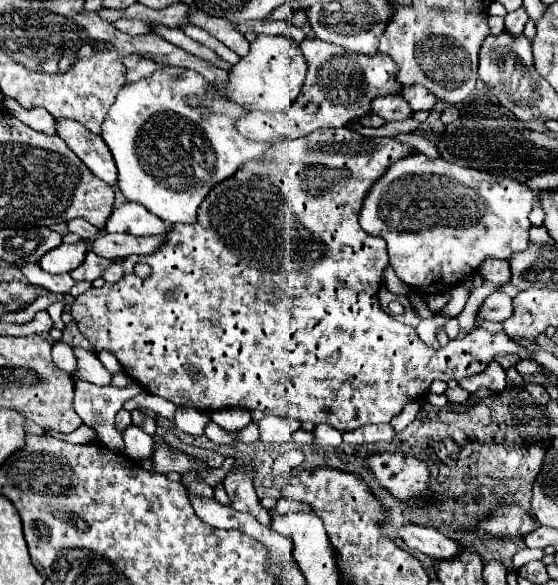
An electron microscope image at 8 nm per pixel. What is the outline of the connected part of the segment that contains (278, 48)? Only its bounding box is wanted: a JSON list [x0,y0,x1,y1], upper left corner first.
[216,35,306,111]

